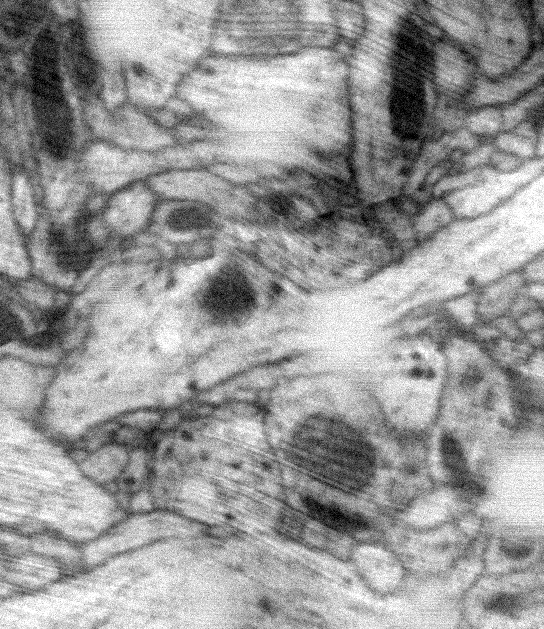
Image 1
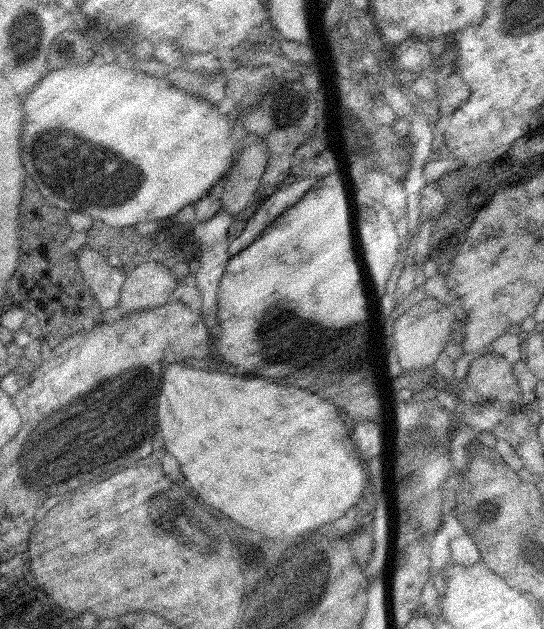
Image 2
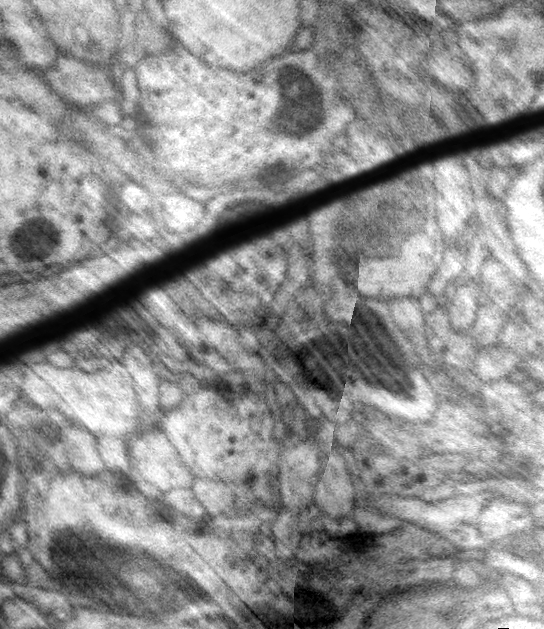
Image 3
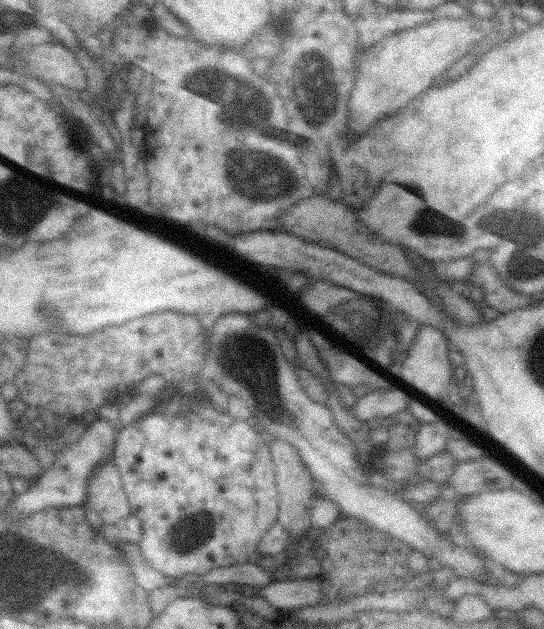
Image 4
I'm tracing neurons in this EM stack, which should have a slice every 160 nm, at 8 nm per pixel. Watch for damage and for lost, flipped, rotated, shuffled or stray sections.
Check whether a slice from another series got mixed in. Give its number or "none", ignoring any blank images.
2

